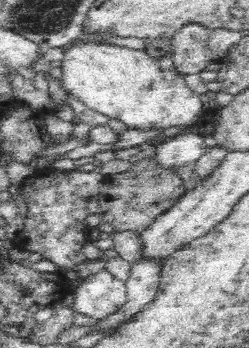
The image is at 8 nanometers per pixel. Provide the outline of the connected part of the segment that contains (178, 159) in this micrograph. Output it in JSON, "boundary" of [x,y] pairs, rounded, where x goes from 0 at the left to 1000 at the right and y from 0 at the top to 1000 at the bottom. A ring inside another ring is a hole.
{"boundary":[[[763,379],[667,397],[627,420],[627,457],[663,486],[755,474],[763,466],[787,468],[839,434],[823,399],[803,385]]]}

